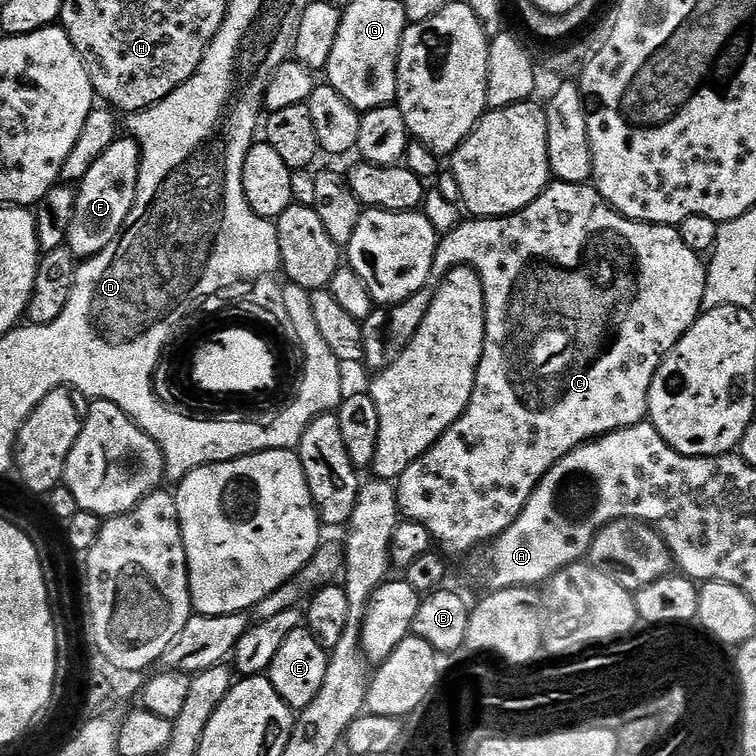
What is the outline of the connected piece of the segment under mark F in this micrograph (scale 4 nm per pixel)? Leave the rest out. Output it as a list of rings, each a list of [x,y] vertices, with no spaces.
[[[118,138],[109,146],[76,188],[74,222],[70,222],[66,244],[77,258],[96,256],[106,250],[106,246],[118,239],[129,223],[128,215],[136,201],[141,154],[140,144],[135,139],[124,139]]]

